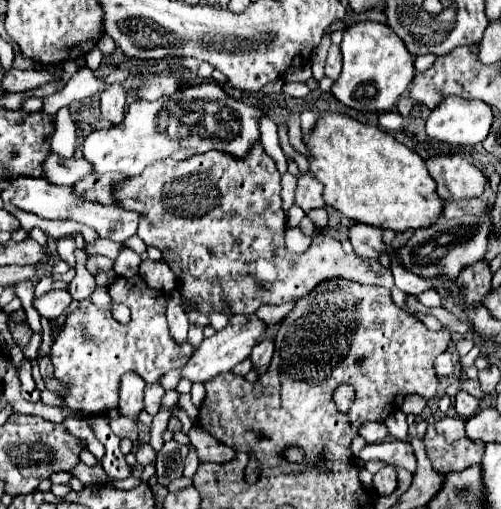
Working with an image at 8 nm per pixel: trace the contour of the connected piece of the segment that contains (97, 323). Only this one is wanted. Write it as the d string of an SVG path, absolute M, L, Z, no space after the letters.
M133 275L129 279L117 277L113 281L111 297L113 303L123 303L131 309L131 321L127 325L117 323L109 311L97 311L93 305L89 305L89 309L77 307L65 317L65 325L55 339L57 353L63 345L61 363L71 369L71 387L75 387L75 395L71 395L67 405L87 415L105 415L117 407L117 387L123 373L135 371L145 379L145 383L153 383L167 371L181 369L193 355L193 345L177 343L171 337L165 317L165 297L147 287L141 275Z

